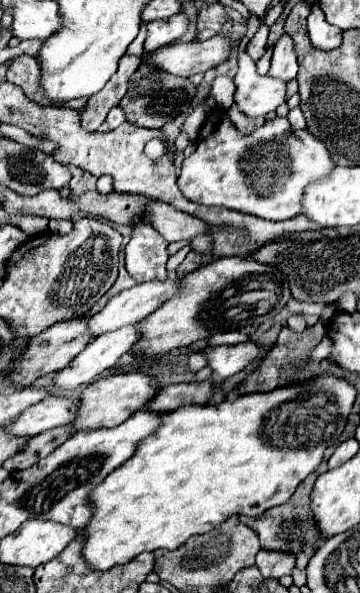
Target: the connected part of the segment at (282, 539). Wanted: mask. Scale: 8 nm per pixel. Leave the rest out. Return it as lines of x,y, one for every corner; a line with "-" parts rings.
327,457
323,459
323,463
319,465
319,469
315,473
311,473
299,487
297,493
283,505
273,507
269,511
265,511
261,517
247,517
247,515
239,515
239,521
243,521
247,527
255,529
255,533
259,535
261,547
263,549
271,549
271,551
289,551
289,553
297,553
301,551
303,545
315,545
319,547
323,543
323,539
319,537
319,533
315,533
315,521
311,521
311,511
309,511
309,493
313,489
315,479
327,471

